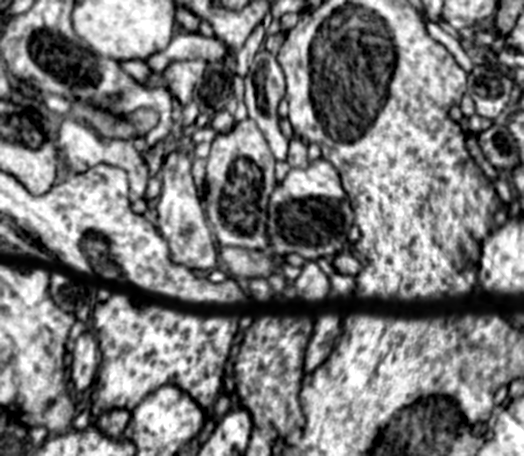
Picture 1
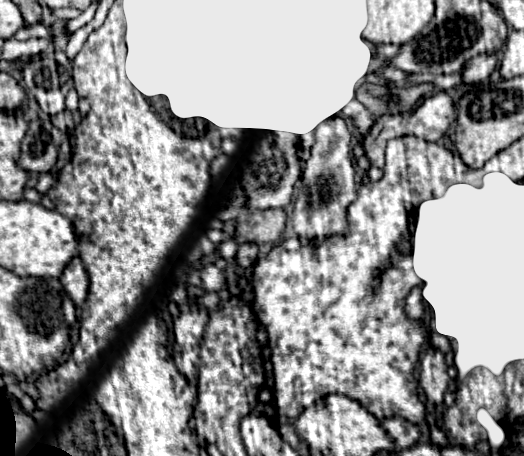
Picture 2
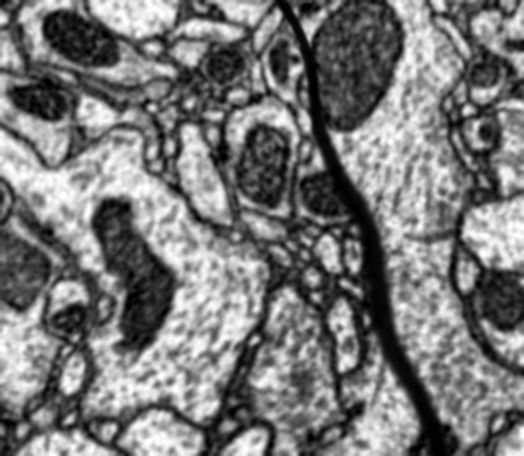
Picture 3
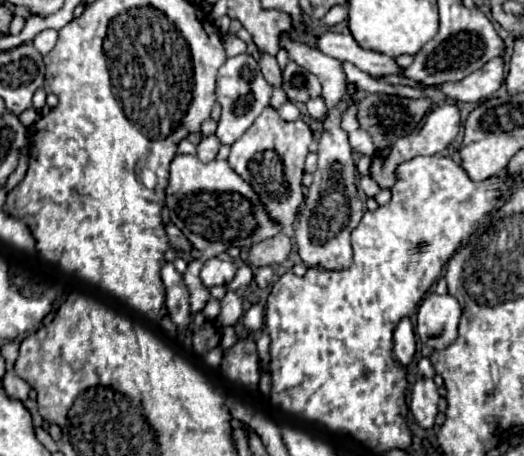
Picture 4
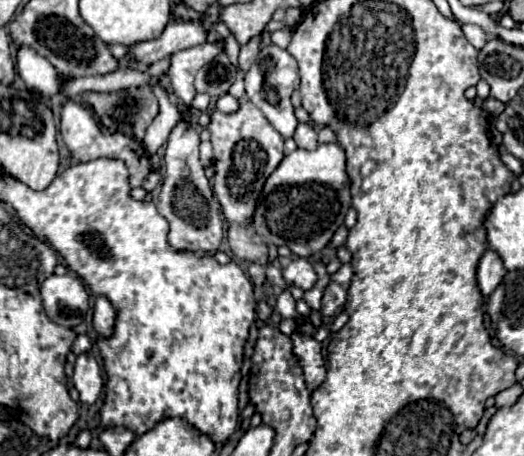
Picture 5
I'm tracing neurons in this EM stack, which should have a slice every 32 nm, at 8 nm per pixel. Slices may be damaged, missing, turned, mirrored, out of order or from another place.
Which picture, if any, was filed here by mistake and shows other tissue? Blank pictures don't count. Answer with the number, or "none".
none

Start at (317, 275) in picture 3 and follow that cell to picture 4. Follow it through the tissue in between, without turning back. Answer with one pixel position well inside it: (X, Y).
(231, 308)

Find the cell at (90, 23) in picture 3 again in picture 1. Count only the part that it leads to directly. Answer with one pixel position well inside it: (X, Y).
(40, 47)

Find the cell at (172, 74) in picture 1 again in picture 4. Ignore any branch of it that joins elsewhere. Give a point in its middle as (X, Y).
(334, 82)

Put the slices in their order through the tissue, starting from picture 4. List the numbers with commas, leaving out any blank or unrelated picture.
4, 5, 2, 1, 3

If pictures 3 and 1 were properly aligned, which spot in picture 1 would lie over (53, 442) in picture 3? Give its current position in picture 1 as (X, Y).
(69, 444)

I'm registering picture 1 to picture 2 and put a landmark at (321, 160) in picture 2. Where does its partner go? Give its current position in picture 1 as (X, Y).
(187, 197)

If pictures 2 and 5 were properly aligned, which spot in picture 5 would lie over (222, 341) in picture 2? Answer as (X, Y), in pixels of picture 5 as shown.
(281, 357)

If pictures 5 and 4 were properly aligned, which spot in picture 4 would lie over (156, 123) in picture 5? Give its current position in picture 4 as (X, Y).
(362, 128)

